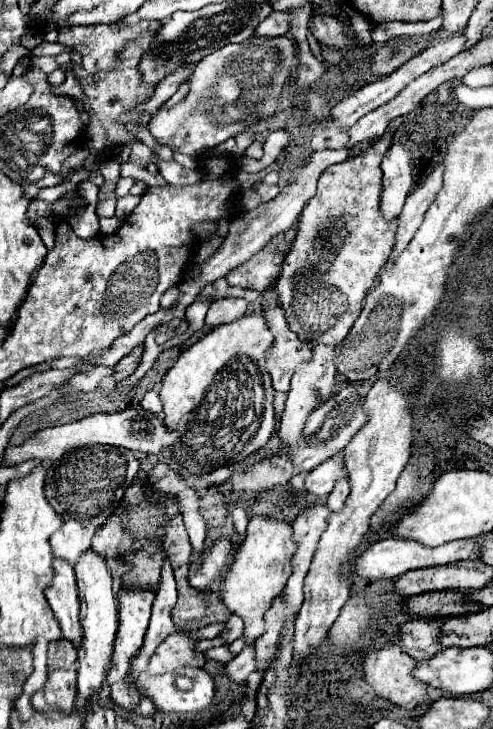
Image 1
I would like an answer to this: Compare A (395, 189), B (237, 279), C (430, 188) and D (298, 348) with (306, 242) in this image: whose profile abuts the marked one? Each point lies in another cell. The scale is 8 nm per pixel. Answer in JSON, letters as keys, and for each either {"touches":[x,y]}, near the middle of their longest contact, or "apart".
{"A":{"touches":[382,186]},"B":{"touches":[281,269]},"C":{"touches":[395,243]},"D":{"touches":[286,319]}}

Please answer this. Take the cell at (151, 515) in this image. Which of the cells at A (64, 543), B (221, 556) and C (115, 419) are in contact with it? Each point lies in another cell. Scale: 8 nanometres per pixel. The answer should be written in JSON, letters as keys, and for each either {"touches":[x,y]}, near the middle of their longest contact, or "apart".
{"A":{"touches":[115,510]},"B":{"touches":[188,581]},"C":"apart"}

